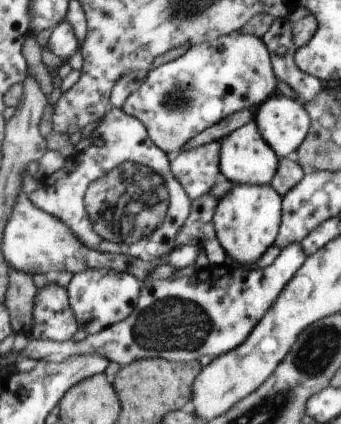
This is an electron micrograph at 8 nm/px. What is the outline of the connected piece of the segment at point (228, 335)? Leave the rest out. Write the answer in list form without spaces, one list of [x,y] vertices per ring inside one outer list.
[[[290,243],[281,249],[273,262],[263,269],[243,269],[231,267],[230,264],[209,264],[201,269],[195,270],[189,276],[179,278],[165,278],[144,280],[141,283],[141,293],[138,295],[138,305],[133,313],[129,314],[121,322],[114,326],[106,327],[105,330],[94,334],[87,334],[81,341],[47,341],[29,339],[19,358],[29,357],[35,361],[63,361],[73,355],[101,355],[107,361],[114,361],[119,367],[125,367],[131,362],[145,358],[163,358],[167,361],[198,361],[201,355],[217,357],[246,341],[258,325],[259,319],[263,317],[265,310],[275,301],[279,292],[286,286],[287,281],[302,266],[306,255],[298,243]]]

